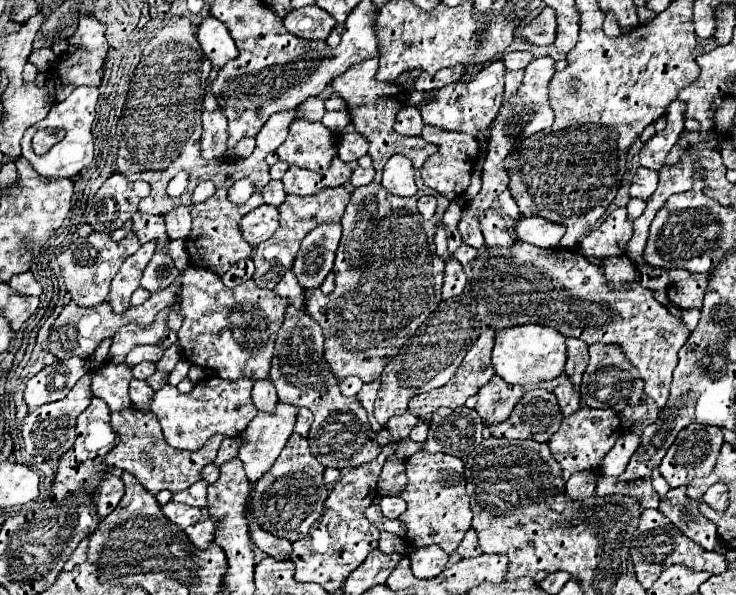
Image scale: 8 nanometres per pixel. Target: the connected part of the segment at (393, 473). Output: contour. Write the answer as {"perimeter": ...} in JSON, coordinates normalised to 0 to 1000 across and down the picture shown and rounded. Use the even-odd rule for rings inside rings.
{"perimeter":[[[533,765],[516,795],[514,808],[514,832],[533,832],[543,835],[552,818],[552,795],[549,795],[549,775]]]}

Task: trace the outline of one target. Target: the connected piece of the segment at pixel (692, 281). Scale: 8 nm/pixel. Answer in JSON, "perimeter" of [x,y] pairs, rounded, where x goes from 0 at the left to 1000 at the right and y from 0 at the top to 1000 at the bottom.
{"perimeter":[[[938,462],[924,476],[908,479],[908,503],[924,519],[954,519],[954,503],[962,482],[962,462]]]}

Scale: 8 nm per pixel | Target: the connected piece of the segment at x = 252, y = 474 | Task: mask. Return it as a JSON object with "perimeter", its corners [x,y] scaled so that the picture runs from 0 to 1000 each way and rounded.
{"perimeter":[[[378,674],[370,694],[356,694],[356,691],[353,691],[353,694],[340,708],[340,714],[334,718],[334,724],[329,728],[329,738],[334,741],[334,748],[326,755],[326,765],[323,765],[326,775],[332,778],[332,792],[334,792],[337,805],[340,805],[340,812],[342,812],[342,808],[351,808],[351,802],[356,802],[356,795],[361,795],[361,788],[367,788],[367,782],[375,775],[378,761],[380,761],[383,751],[389,748],[389,741],[391,741],[391,734],[394,734],[397,724],[408,728],[410,734],[418,734],[421,714],[424,714],[424,694],[421,694],[421,687],[416,687],[416,684],[408,684],[408,687],[405,687],[402,681],[380,677],[380,674]]]}

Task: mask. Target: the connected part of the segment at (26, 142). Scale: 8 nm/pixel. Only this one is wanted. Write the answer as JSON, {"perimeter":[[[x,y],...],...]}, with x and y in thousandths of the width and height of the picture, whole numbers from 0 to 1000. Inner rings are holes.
{"perimeter":[[[106,146],[98,153],[98,160],[92,160],[87,170],[73,173],[63,203],[57,200],[54,207],[49,207],[46,213],[41,213],[33,224],[30,234],[30,264],[35,264],[43,281],[57,294],[57,297],[68,297],[68,301],[84,301],[84,297],[101,297],[106,294],[128,264],[128,240],[125,240],[125,203],[128,203],[128,187],[130,187],[130,170],[133,170],[133,150],[130,146]],[[60,213],[84,213],[90,220],[90,230],[76,240],[65,257],[60,261],[49,261],[43,250],[43,230],[49,220],[60,217]]]}

